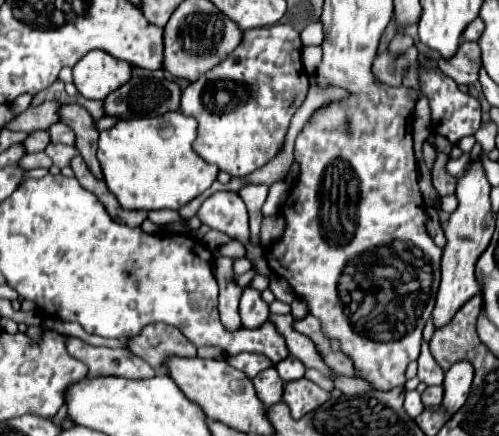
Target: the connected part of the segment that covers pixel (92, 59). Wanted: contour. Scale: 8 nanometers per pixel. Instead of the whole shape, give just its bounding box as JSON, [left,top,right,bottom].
[73,51,131,99]

